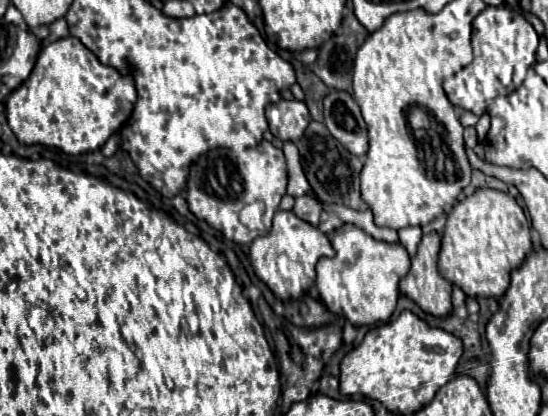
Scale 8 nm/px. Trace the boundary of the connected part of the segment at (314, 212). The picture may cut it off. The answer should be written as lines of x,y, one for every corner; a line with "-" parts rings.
306,193
302,197
296,197
294,213
300,219
312,223
312,225
318,225
318,219
320,219
320,213
322,213
322,203
316,197
312,197
310,193

